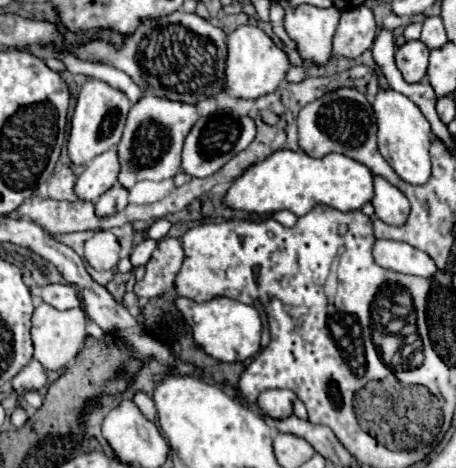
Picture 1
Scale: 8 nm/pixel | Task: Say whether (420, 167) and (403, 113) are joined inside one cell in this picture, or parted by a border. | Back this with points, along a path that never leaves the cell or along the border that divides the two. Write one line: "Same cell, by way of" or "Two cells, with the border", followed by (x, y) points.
Same cell, by way of (414, 140)

